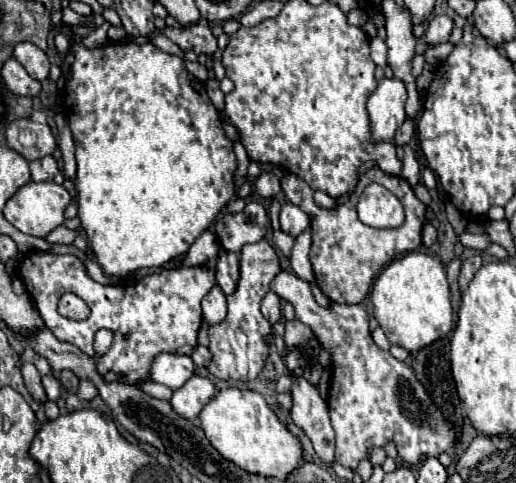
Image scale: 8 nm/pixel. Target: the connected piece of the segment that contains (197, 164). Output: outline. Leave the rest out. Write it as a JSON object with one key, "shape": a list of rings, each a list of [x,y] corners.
{"shape":[[[115,43],[115,45],[103,45],[97,49],[87,49],[83,45],[71,47],[75,55],[71,79],[67,81],[65,95],[63,95],[63,113],[69,121],[69,127],[73,131],[75,141],[75,159],[77,159],[77,179],[75,187],[79,195],[79,219],[81,227],[87,233],[87,239],[91,243],[95,261],[101,265],[105,275],[127,275],[135,273],[139,269],[157,269],[163,267],[167,261],[177,259],[189,251],[193,241],[215,221],[217,213],[233,199],[235,195],[235,181],[233,175],[237,171],[237,159],[233,153],[233,141],[229,141],[223,135],[219,111],[211,103],[203,83],[195,79],[187,69],[181,57],[169,55],[155,47],[153,43],[135,45],[135,43]]]}

